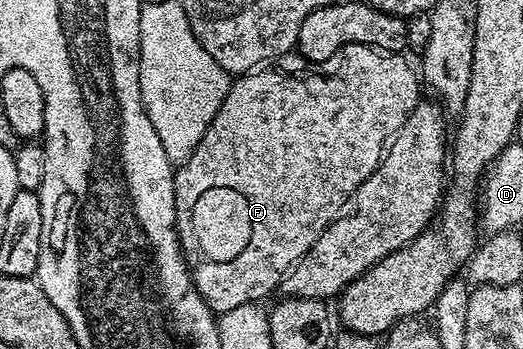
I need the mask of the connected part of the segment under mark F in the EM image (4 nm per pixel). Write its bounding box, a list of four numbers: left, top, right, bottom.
[174,43,420,313]

